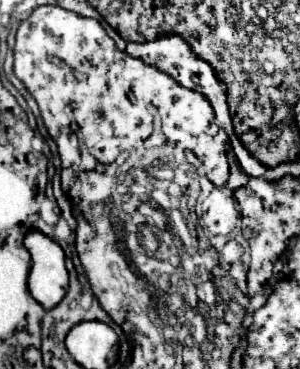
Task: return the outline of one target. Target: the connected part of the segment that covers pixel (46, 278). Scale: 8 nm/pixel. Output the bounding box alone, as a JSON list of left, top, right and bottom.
[24,230,68,308]

